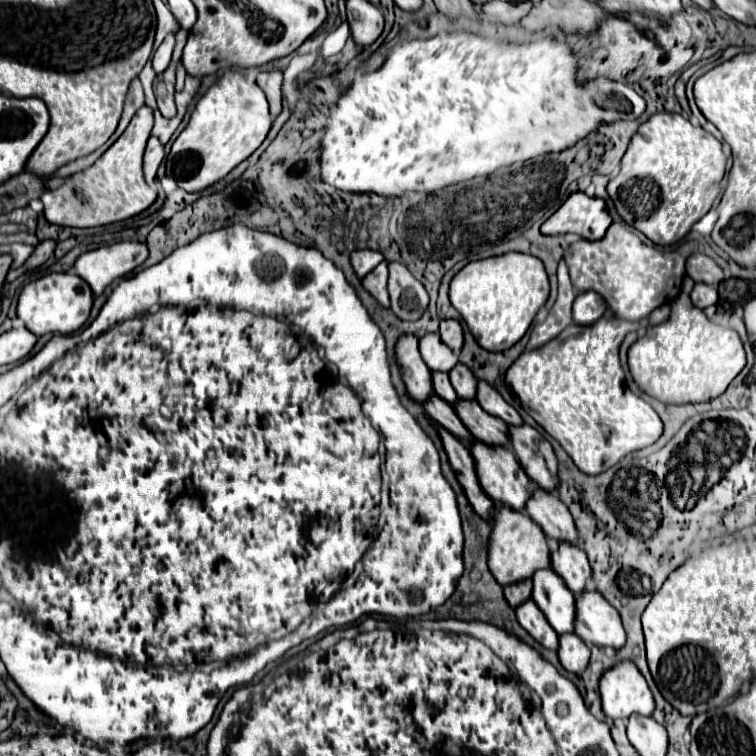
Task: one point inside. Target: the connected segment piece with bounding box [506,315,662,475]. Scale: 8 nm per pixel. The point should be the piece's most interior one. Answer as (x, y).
(573, 386)

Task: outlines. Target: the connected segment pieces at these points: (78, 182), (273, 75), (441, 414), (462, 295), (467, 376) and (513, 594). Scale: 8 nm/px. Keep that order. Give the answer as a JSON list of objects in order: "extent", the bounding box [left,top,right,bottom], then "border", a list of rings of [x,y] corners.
[{"extent":[44,105,156,227],"border":[[[144,105],[118,141],[92,167],[68,177],[64,185],[44,191],[44,217],[50,223],[66,227],[100,227],[138,215],[154,203],[156,191],[146,185],[142,175],[142,155],[154,123],[152,113],[154,111]]]},{"extent":[256,71,282,119],"border":[[[260,71],[256,77],[256,83],[266,93],[266,99],[270,103],[270,117],[276,119],[278,113],[282,111],[282,93],[280,93],[282,73],[280,71]]]},{"extent":[422,395,472,443],"border":[[[430,395],[428,401],[422,403],[422,407],[428,413],[428,417],[432,417],[436,423],[440,423],[442,427],[446,427],[460,441],[464,441],[464,443],[472,441],[472,435],[468,433],[468,429],[464,427],[464,423],[456,417],[456,413],[454,413],[454,409],[452,409],[450,403],[446,403],[444,399],[440,399],[436,395]]]},{"extent":[450,253,548,351],"border":[[[504,253],[462,267],[450,283],[450,301],[464,317],[474,339],[486,351],[506,351],[522,339],[534,315],[548,299],[548,275],[538,257]]]},{"extent":[450,363,476,399],"border":[[[458,363],[450,373],[450,383],[456,389],[456,393],[462,399],[474,399],[474,391],[476,391],[476,377],[472,375],[472,371],[464,365]]]},{"extent":[504,579,532,607],"border":[[[524,579],[524,581],[518,581],[518,583],[506,585],[504,587],[504,595],[506,595],[506,601],[510,603],[510,607],[518,607],[522,601],[530,599],[532,583],[528,579]]]}]

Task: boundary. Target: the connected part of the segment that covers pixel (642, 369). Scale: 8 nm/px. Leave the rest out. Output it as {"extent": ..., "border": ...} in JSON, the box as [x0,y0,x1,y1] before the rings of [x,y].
{"extent":[630,293,746,405],"border":[[[680,293],[670,305],[670,319],[650,327],[646,335],[630,347],[630,373],[644,393],[662,403],[686,405],[716,399],[746,365],[742,341],[734,329],[712,323],[700,309],[696,309],[688,293]]]}

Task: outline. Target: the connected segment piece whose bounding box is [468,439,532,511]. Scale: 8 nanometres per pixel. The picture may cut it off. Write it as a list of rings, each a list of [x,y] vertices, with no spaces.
[[[476,439],[472,441],[472,445],[468,445],[468,449],[474,457],[474,469],[484,493],[496,503],[522,511],[526,499],[532,495],[532,481],[516,461],[516,455],[512,453],[512,449],[500,447],[500,445],[484,445],[482,441],[476,441]]]

